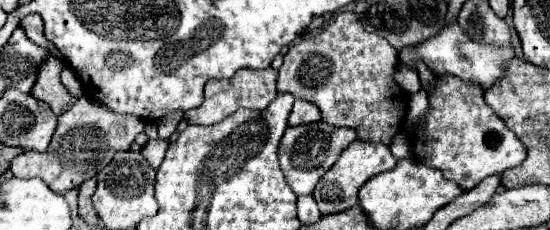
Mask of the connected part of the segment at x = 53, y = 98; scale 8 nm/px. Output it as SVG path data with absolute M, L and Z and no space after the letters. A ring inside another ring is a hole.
M48 57L44 61L38 81L32 89L32 95L36 99L48 103L56 115L64 113L68 109L68 105L72 103L72 95L60 83L60 71L62 71L62 63L56 57Z

